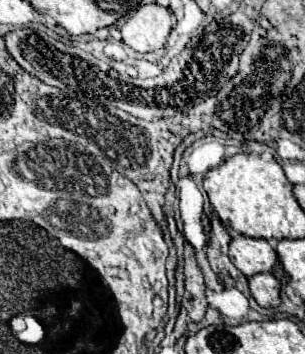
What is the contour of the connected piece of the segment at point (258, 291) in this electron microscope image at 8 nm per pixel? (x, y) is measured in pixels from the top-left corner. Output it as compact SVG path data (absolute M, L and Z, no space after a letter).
M257 273L249 277L249 291L261 307L277 307L281 303L279 299L281 287L273 273Z

